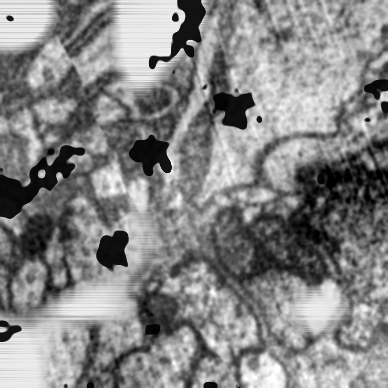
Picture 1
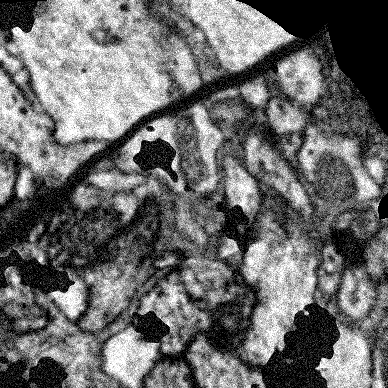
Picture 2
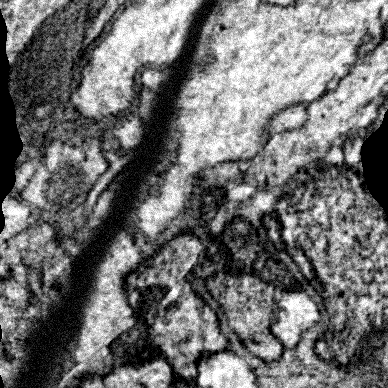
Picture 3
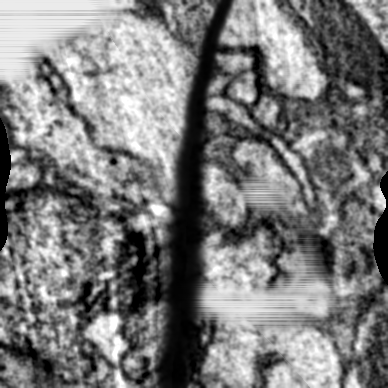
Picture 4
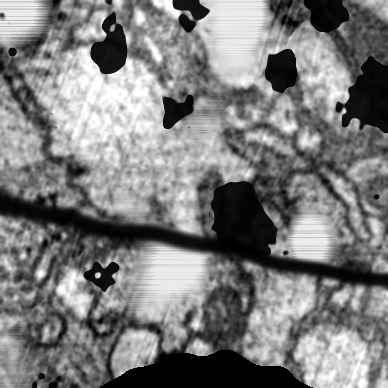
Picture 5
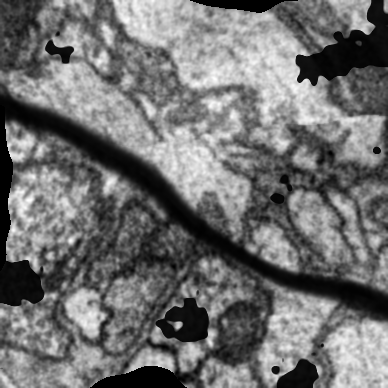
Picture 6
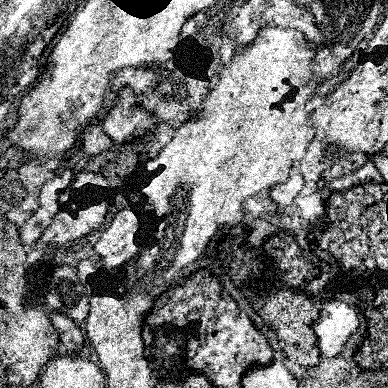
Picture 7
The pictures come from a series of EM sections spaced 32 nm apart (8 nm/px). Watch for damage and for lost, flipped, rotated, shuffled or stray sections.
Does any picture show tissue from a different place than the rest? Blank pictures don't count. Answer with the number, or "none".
none

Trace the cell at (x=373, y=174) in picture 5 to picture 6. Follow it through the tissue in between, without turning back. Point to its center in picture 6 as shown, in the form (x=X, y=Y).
(x=382, y=210)

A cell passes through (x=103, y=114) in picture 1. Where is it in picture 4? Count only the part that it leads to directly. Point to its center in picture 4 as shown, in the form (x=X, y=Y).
(x=244, y=89)

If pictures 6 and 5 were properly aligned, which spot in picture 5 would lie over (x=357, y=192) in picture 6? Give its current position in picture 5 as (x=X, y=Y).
(x=355, y=177)

